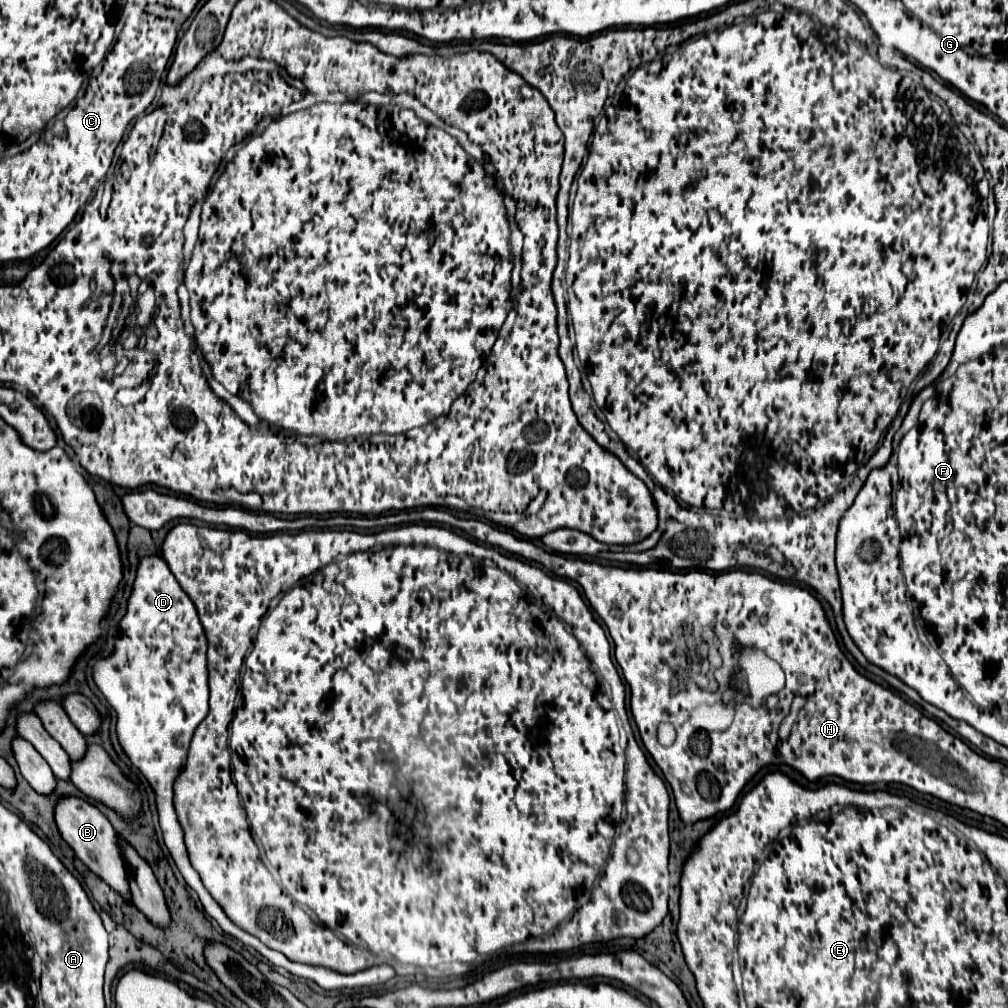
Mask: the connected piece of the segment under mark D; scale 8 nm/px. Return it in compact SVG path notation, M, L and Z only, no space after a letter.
M161 556L139 558L137 576L133 582L133 592L127 600L127 612L119 622L119 636L115 638L115 650L109 658L101 658L93 666L93 680L103 692L107 702L117 712L117 740L131 760L131 764L145 776L149 786L155 790L159 826L163 830L165 846L171 852L175 866L191 886L205 912L221 926L225 934L235 936L245 946L261 952L271 964L285 968L297 978L313 980L323 990L341 990L341 988L363 988L385 984L395 976L395 970L387 964L373 966L355 974L339 974L319 966L305 966L291 962L277 950L267 948L259 938L241 930L229 920L223 908L211 898L205 890L199 874L193 870L187 850L183 844L183 832L177 824L177 814L173 808L173 782L183 770L187 760L187 748L193 736L193 730L209 712L209 686L207 686L207 638L203 626L197 618L195 604L189 600L185 590L177 584L175 576L169 572L169 566Z

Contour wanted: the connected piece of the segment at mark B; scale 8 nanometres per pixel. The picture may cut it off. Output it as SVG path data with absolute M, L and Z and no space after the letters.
M61 796L55 804L53 810L55 816L55 824L63 836L63 840L75 850L77 858L91 870L95 872L99 878L103 878L113 890L121 892L125 900L131 900L129 888L127 888L127 878L125 878L125 862L117 850L117 838L115 838L115 830L109 824L109 820L101 814L101 810L93 804L89 804L83 798L77 796Z

